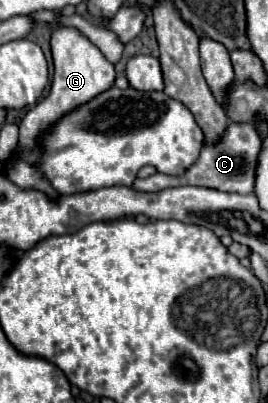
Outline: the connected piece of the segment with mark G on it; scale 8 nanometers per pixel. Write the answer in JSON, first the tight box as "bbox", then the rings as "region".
{"bbox":[19,25,115,149],"region":[[[57,25],[51,33],[51,55],[53,55],[53,65],[55,65],[55,73],[53,73],[53,83],[51,83],[51,91],[49,95],[35,105],[35,109],[31,109],[21,125],[19,125],[19,147],[25,149],[37,149],[37,135],[51,127],[51,123],[55,123],[61,115],[69,113],[71,109],[91,101],[93,97],[97,97],[99,93],[107,91],[109,87],[113,87],[115,81],[115,69],[113,63],[107,61],[107,57],[99,51],[99,47],[95,47],[79,29],[75,27],[65,27],[65,25]]]}

